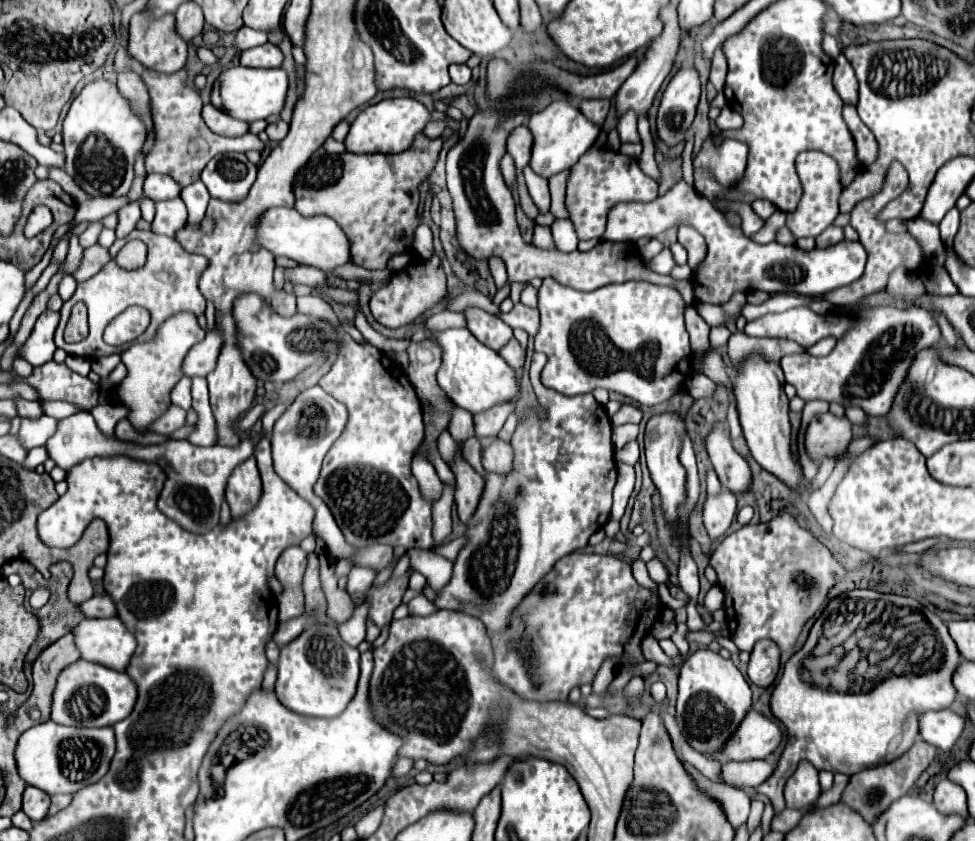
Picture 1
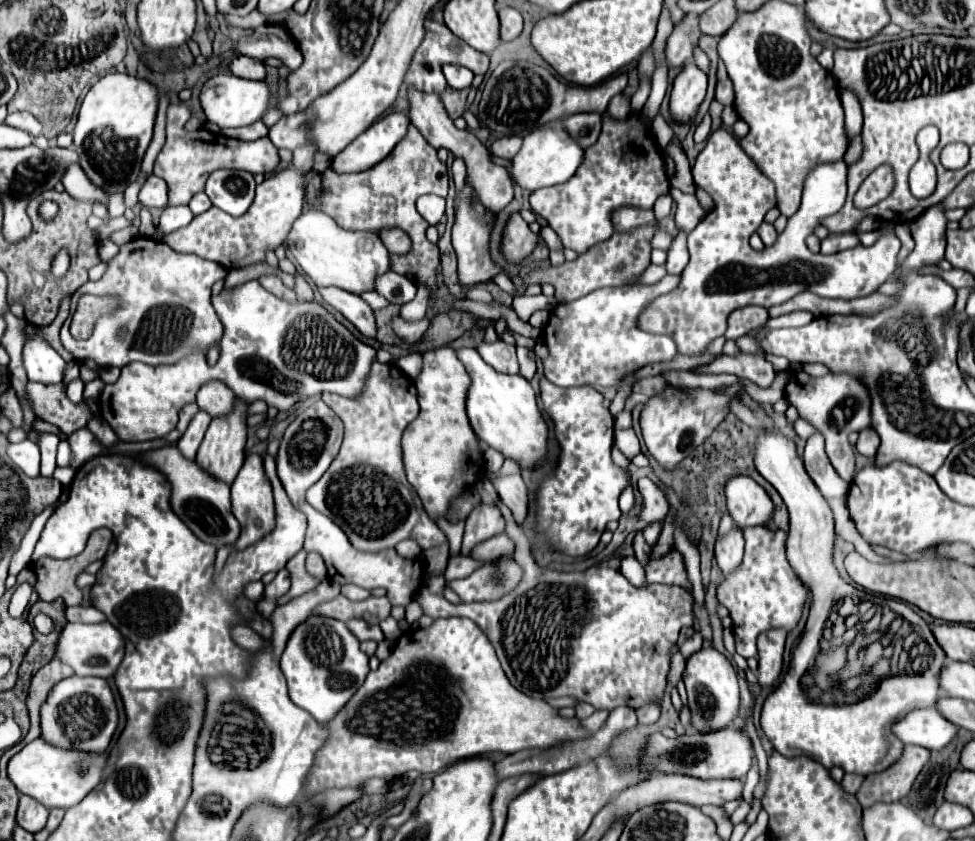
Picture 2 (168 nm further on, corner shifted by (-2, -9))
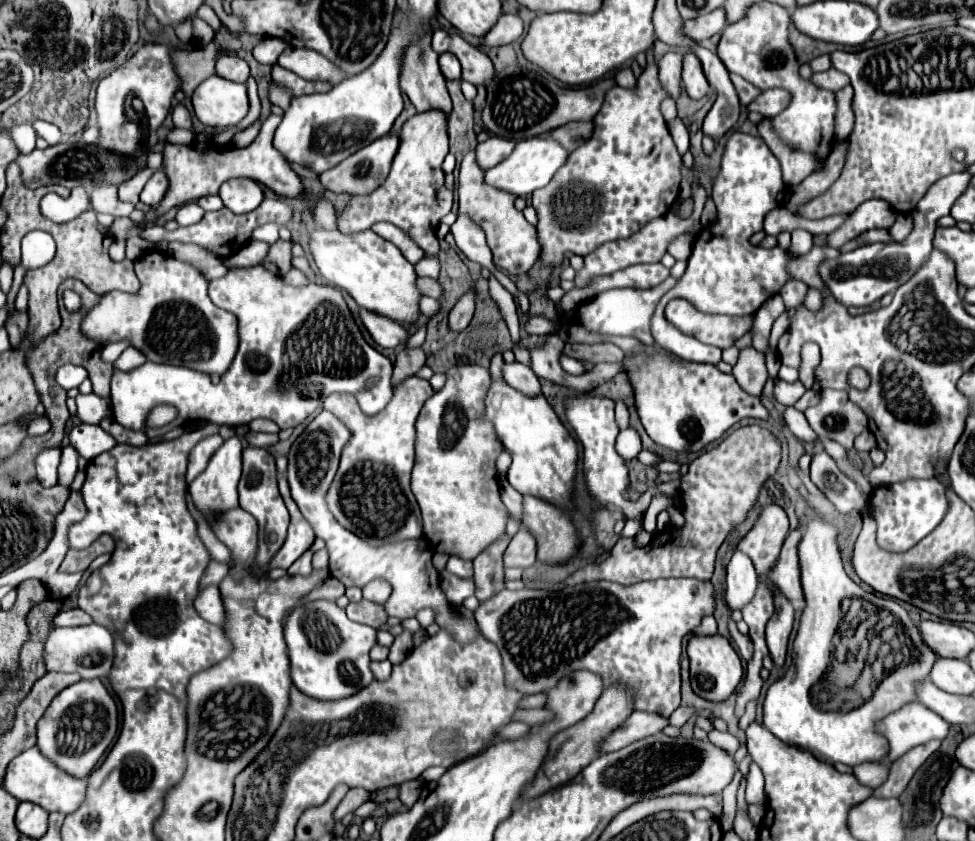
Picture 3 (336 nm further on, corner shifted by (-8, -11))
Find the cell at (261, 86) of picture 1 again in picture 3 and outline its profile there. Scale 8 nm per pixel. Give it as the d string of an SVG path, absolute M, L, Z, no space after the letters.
M218 74L206 78L192 94L198 120L212 128L230 128L242 122L250 110L248 88Z

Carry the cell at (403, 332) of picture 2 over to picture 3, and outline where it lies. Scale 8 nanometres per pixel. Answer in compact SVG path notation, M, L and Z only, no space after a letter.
M422 346L398 352L396 362L394 362L392 382L398 384L400 380L404 380L404 378L408 378L408 376L414 376L414 374L424 366L424 362L426 362L426 354L424 354Z

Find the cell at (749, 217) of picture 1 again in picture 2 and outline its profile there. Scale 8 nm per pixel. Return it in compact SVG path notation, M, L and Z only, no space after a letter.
M763 222L758 228L758 235L762 238L762 242L766 244L766 246L770 246L770 244L774 244L776 242L776 230L774 230L774 226L772 224Z

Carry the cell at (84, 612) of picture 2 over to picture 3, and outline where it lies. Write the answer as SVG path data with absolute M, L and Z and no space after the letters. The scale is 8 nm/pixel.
M72 608L72 610L62 610L56 620L52 620L54 626L84 626L84 624L92 624L92 618L80 610L80 608Z

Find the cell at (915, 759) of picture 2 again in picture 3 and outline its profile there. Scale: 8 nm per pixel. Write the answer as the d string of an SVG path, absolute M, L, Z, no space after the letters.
M932 740L928 744L922 744L922 746L916 746L912 748L910 752L906 752L904 756L900 756L898 760L890 762L890 774L888 774L888 780L878 786L872 796L878 796L878 798L898 798L908 782L912 780L914 772L940 748L940 742L938 740Z

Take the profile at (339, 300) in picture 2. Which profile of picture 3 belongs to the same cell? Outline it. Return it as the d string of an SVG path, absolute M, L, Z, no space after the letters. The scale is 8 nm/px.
M360 308L360 318L374 338L374 342L382 348L396 348L402 346L408 340L408 332L388 316L380 316L378 312L370 312L366 308Z

